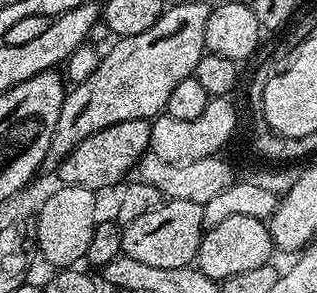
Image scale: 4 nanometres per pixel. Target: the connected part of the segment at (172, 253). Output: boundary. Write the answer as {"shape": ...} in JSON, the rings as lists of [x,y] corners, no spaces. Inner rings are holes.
{"shape":[[[165,200],[154,211],[123,226],[120,252],[125,257],[146,263],[149,267],[191,266],[196,260],[200,240],[204,238],[203,205],[189,201]]]}

